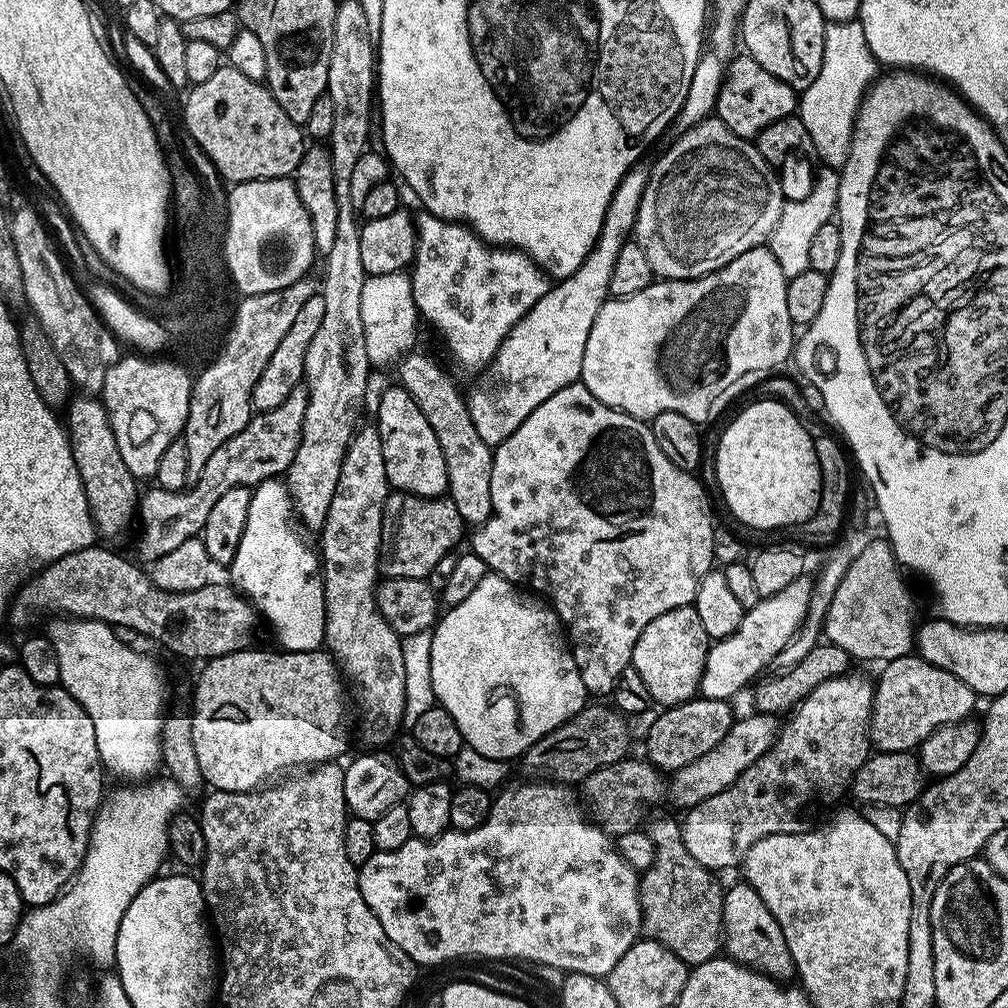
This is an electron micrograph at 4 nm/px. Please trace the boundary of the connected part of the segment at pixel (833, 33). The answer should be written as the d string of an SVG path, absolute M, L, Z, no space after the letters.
M859 18L825 23L822 70L818 70L818 78L798 96L798 115L806 126L806 134L810 134L812 152L820 155L821 165L839 170L848 161L860 101L877 79L876 68L878 62L866 42L866 30L862 30Z

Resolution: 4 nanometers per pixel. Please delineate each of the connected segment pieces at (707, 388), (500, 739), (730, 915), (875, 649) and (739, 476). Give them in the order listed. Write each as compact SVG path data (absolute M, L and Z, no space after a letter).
M761 246L754 250L746 250L746 254L738 254L734 262L722 266L705 276L699 276L696 280L665 280L653 282L649 288L642 290L633 296L627 296L621 300L609 298L604 301L602 310L598 310L598 318L594 318L594 326L590 326L590 338L586 338L586 354L582 354L582 370L580 380L602 402L611 408L617 408L619 412L630 414L634 418L651 422L658 414L673 412L682 414L690 418L697 426L704 426L709 423L712 411L716 408L716 403L735 386L739 380L747 378L751 372L771 373L771 368L776 368L779 364L789 363L794 352L794 325L790 318L790 313L786 311L786 286L788 277L782 274L782 266L778 266L778 258L774 258L771 248Z
M495 574L484 576L482 582L478 582L478 586L463 602L451 605L437 619L431 633L430 682L434 686L436 704L444 708L450 714L450 718L454 718L454 722L458 722L458 730L462 730L465 745L478 750L478 754L486 754L486 758L511 762L515 756L516 759L523 757L527 748L534 746L534 742L538 742L558 726L567 724L571 716L577 716L586 707L586 693L582 686L582 678L578 674L578 666L572 657L572 649L566 639L560 617L552 611L551 607L543 599L537 598L531 591L521 590L506 578Z
M739 882L724 894L724 935L722 948L728 959L736 960L747 968L766 974L772 980L788 982L796 976L796 963L790 954L790 946L786 946L786 938L782 938L782 926L766 910L766 902L758 898L758 890L746 882Z
M887 539L872 540L860 553L857 551L846 570L846 578L842 578L838 590L834 590L830 610L824 615L823 639L834 646L842 646L856 662L887 662L913 655L918 631L916 600L903 574Z
M760 398L757 404L746 405L728 425L723 426L720 433L720 443L714 448L717 472L716 488L724 495L724 504L732 511L733 518L741 520L748 528L784 528L784 530L788 530L794 524L801 524L809 520L820 505L820 467L814 450L814 436L813 433L808 433L807 426L792 412L795 411L789 405L777 399Z

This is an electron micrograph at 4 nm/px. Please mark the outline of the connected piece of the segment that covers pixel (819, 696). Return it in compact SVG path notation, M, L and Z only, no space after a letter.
M845 674L838 678L830 678L796 705L794 711L787 717L788 725L779 729L776 743L750 770L746 770L722 794L714 794L714 798L706 798L698 802L698 806L687 809L683 813L680 829L686 842L686 850L697 862L702 862L710 870L732 868L743 861L744 855L762 838L770 834L793 831L792 819L796 811L807 802L811 796L832 796L849 787L856 771L867 762L872 747L872 694L873 681L864 676Z

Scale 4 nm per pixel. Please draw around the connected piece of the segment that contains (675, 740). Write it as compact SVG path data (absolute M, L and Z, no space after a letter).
M693 698L685 704L674 704L663 709L664 712L648 728L648 753L646 759L661 773L671 774L682 766L690 766L702 754L714 750L722 738L730 731L734 723L733 705L727 700L706 700Z

